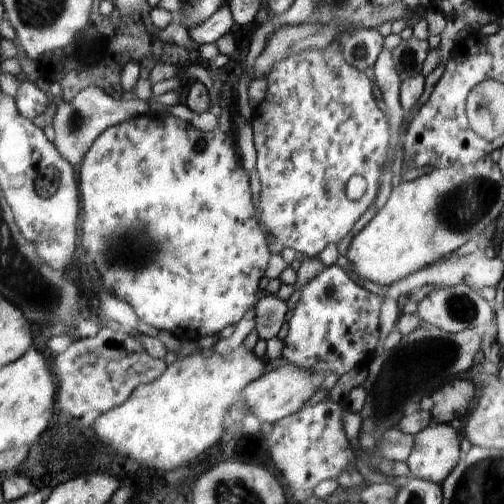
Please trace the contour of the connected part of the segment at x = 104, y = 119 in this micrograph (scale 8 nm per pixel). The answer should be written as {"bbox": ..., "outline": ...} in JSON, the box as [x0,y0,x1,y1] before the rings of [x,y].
{"bbox":[53,86,152,166],"outline":[[[94,86],[84,89],[72,102],[60,99],[56,104],[55,110],[57,113],[53,124],[56,132],[54,142],[61,150],[64,158],[74,166],[83,164],[86,155],[90,152],[96,140],[109,128],[134,117],[142,118],[142,116],[152,113],[148,100],[116,100],[105,90]]]}

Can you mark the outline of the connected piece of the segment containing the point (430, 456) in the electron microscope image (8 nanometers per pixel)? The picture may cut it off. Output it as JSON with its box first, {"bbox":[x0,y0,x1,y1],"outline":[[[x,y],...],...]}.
{"bbox":[405,424,460,485],"outline":[[[430,424],[414,435],[414,446],[405,461],[412,477],[442,485],[459,464],[460,440],[452,426]]]}

